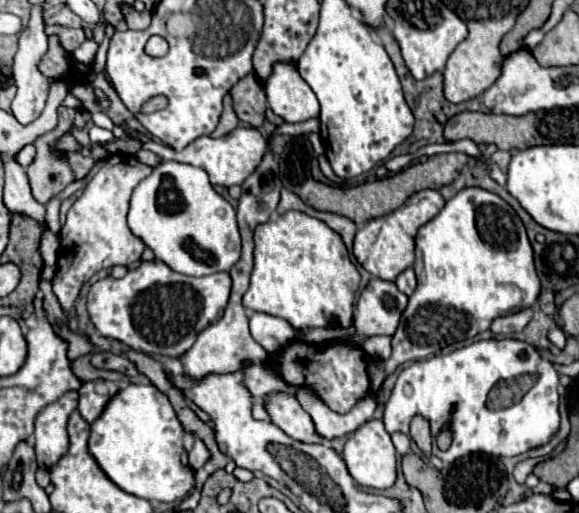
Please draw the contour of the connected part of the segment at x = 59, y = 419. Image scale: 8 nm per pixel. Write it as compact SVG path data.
M66 392L56 402L48 404L36 418L34 424L34 448L42 468L50 468L58 462L60 454L68 448L66 422L76 410L76 392Z

